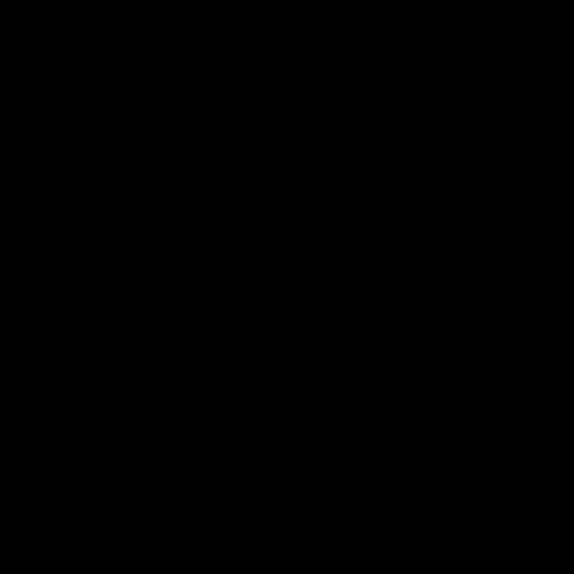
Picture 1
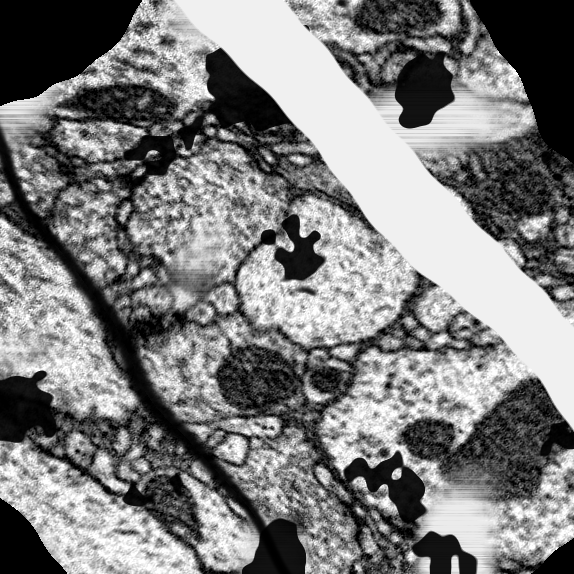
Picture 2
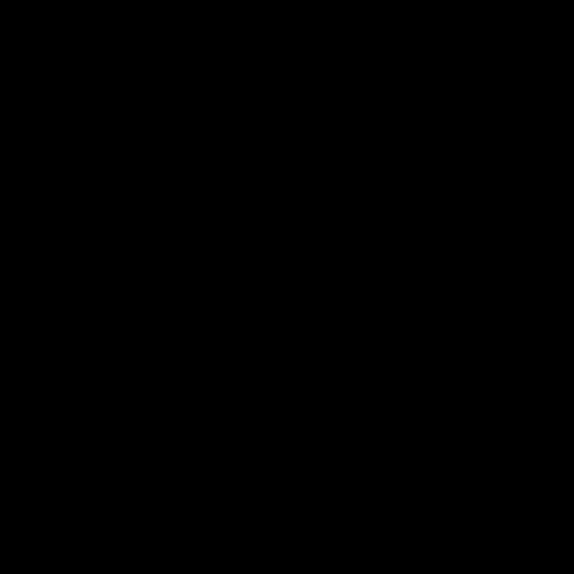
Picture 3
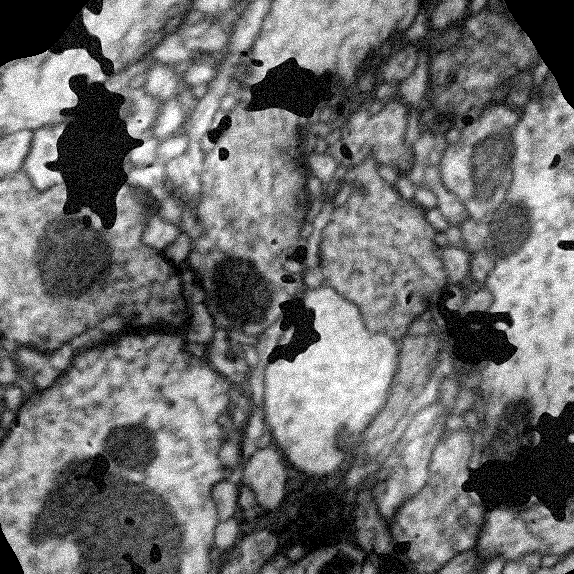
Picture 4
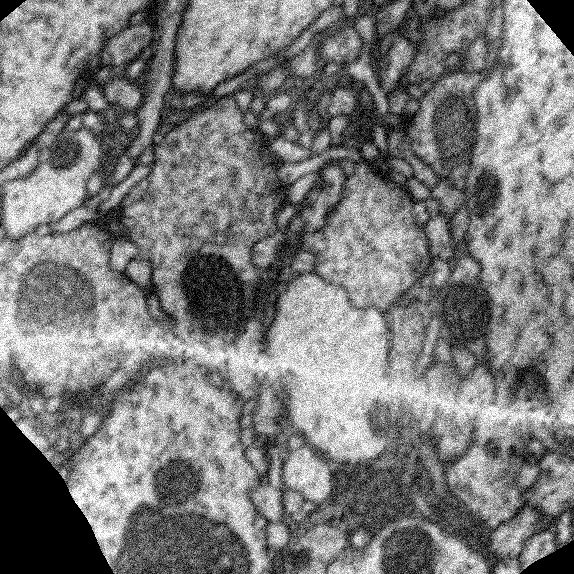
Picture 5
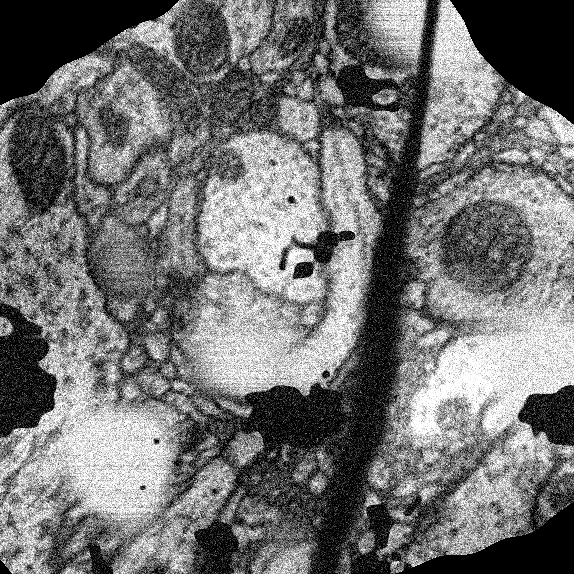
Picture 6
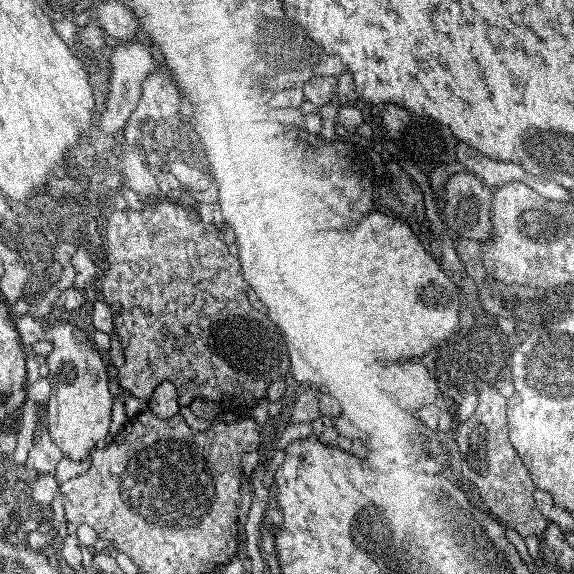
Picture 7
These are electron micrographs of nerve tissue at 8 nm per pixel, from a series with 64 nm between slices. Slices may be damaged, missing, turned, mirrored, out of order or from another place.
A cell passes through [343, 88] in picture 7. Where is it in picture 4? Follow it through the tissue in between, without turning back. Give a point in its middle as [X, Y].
[481, 264]

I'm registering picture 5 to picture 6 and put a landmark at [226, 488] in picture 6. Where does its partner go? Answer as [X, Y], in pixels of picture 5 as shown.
[379, 67]

